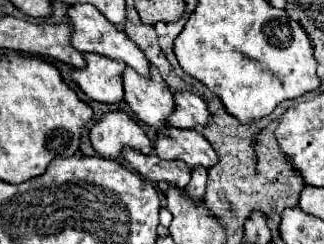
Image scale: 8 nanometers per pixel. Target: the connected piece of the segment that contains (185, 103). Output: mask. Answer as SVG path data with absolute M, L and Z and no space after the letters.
M174 92L176 96L176 116L172 116L172 120L168 120L174 128L180 130L196 130L202 132L212 118L212 112L208 110L208 104L192 94L192 92Z

